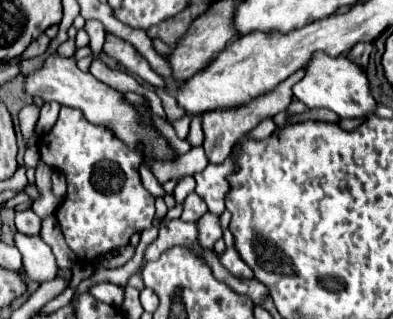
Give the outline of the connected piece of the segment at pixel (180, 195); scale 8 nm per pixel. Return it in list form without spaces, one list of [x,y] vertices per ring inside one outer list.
[[[186,176],[178,180],[172,196],[177,203],[182,203],[191,192],[194,192],[196,182],[192,176]]]

